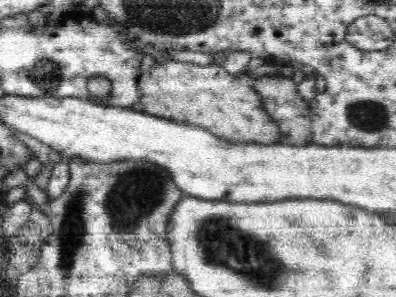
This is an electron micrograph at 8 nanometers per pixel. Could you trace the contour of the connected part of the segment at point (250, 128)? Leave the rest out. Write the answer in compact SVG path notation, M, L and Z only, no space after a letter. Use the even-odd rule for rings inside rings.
M173 59L155 63L149 73L147 71L139 73L138 87L140 99L137 107L149 115L155 115L162 119L175 119L177 123L205 127L213 135L229 139L228 142L231 143L276 144L280 141L279 125L269 117L263 108L261 95L252 89L251 84L245 83L240 76L229 74L222 64L201 66Z

